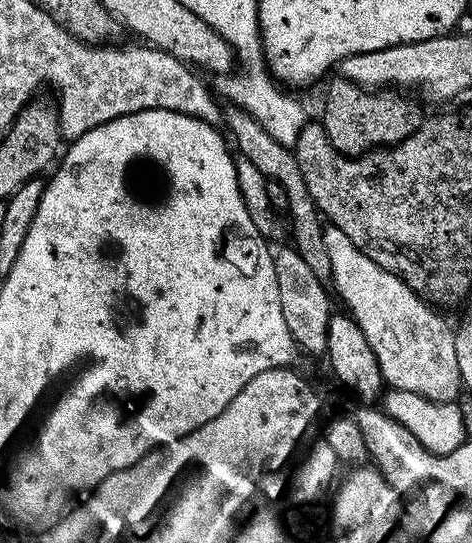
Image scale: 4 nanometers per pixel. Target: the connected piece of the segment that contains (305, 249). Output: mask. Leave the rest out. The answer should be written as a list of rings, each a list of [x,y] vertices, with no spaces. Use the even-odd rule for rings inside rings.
[[[229,105],[224,108],[223,123],[224,126],[229,126],[228,134],[231,136],[232,146],[234,148],[237,146],[236,150],[245,155],[247,161],[251,161],[251,165],[255,165],[255,169],[259,169],[259,173],[266,179],[274,179],[283,185],[285,194],[283,203],[284,206],[289,206],[289,223],[293,226],[291,243],[299,253],[299,257],[303,257],[303,261],[307,261],[307,265],[310,267],[311,273],[315,273],[315,277],[319,277],[323,281],[332,280],[331,256],[327,254],[327,245],[325,244],[326,224],[323,222],[323,216],[318,211],[311,193],[307,193],[303,173],[299,173],[299,163],[293,156],[292,150],[278,136],[267,133],[267,129],[263,129],[259,125],[259,121],[255,121],[255,117],[251,117],[251,113],[238,107]]]

